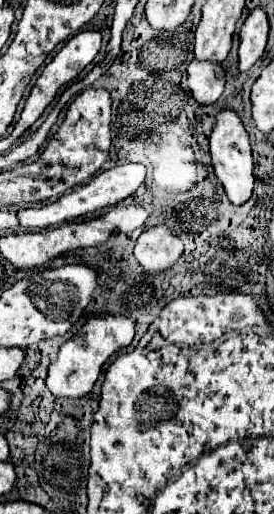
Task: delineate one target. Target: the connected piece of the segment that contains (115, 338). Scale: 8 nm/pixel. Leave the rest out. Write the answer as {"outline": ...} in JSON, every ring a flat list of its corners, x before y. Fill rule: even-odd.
{"outline":[[99,315,99,317,91,317,79,335,75,335,73,339,65,341,59,349,57,355,57,363,49,365,49,375,47,375,47,389,55,395,55,397,67,397,67,399,79,399,91,393,95,381,99,379,101,367,103,363,117,353,119,349,127,347,133,341,135,329,133,329,133,321,129,317,123,315]]}

